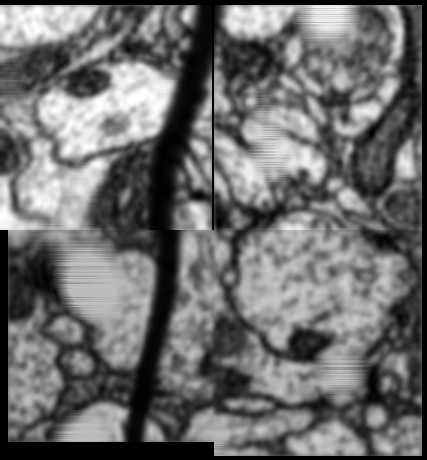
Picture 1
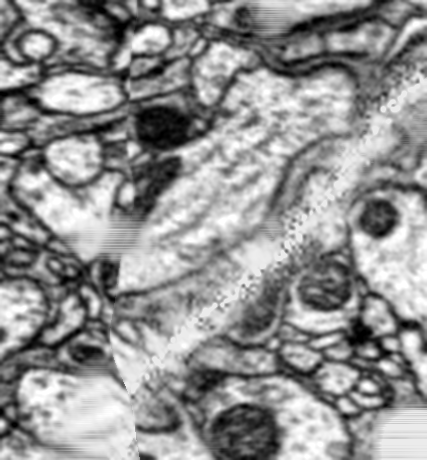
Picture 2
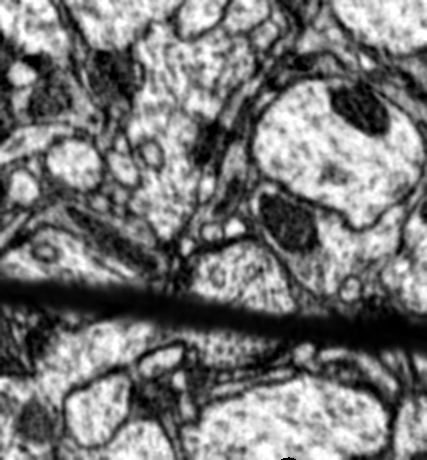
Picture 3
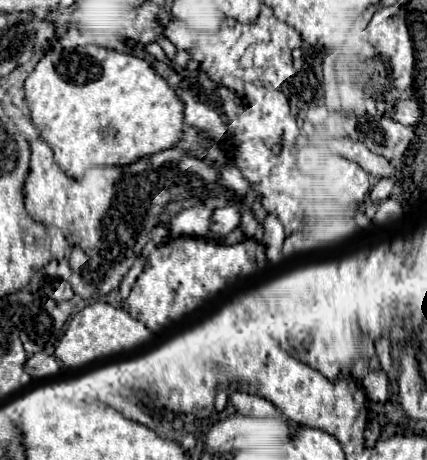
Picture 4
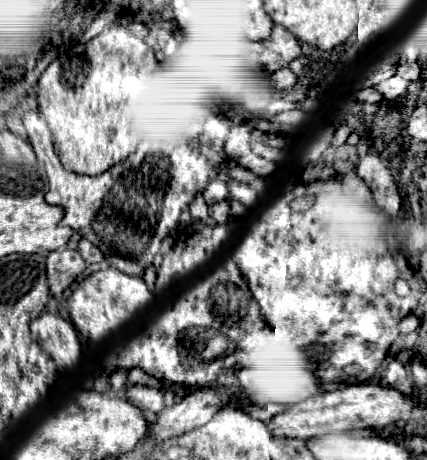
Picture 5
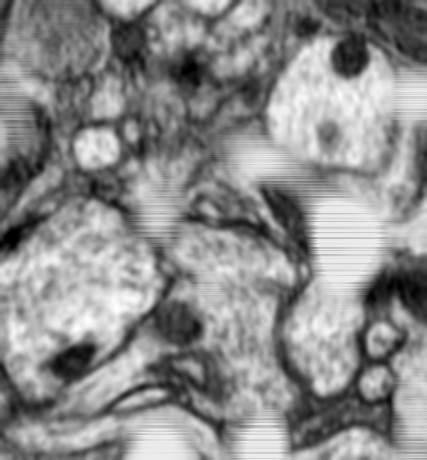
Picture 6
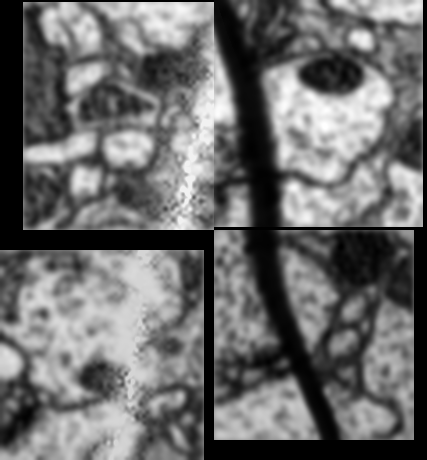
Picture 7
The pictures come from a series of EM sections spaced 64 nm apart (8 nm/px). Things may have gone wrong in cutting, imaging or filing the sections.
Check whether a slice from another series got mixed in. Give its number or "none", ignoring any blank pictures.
2

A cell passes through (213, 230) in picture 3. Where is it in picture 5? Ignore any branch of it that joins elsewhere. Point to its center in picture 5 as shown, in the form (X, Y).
(218, 213)

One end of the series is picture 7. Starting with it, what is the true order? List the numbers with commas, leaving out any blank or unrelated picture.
7, 3, 4, 1, 6, 5

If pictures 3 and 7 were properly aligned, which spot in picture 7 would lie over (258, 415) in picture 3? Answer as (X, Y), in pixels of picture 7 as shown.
(268, 414)

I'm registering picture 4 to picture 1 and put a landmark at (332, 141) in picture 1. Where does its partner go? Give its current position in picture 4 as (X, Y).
(375, 162)

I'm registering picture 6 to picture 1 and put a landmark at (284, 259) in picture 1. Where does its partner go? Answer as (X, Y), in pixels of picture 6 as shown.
(107, 258)

